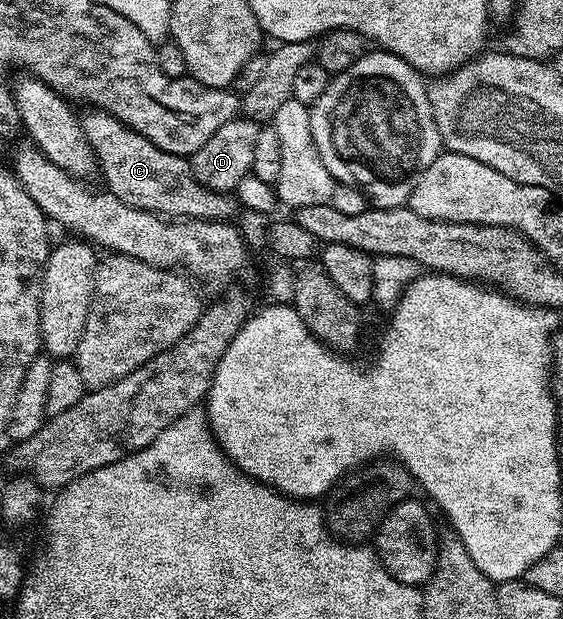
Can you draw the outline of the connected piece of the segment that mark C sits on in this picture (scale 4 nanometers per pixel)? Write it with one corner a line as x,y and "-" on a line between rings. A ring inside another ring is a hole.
93,108
88,111
89,115
82,117
81,127
87,136
87,144
93,149
93,155
97,158
100,177
105,177
108,193
113,194
123,204
131,208
146,210
152,214
160,214
169,220
184,220
187,218
202,218
204,222
223,222
232,219
235,202
228,193
212,190
199,182
193,174
193,167
188,157
163,152
147,140
139,132
135,132
130,126
124,126
118,118
107,112

